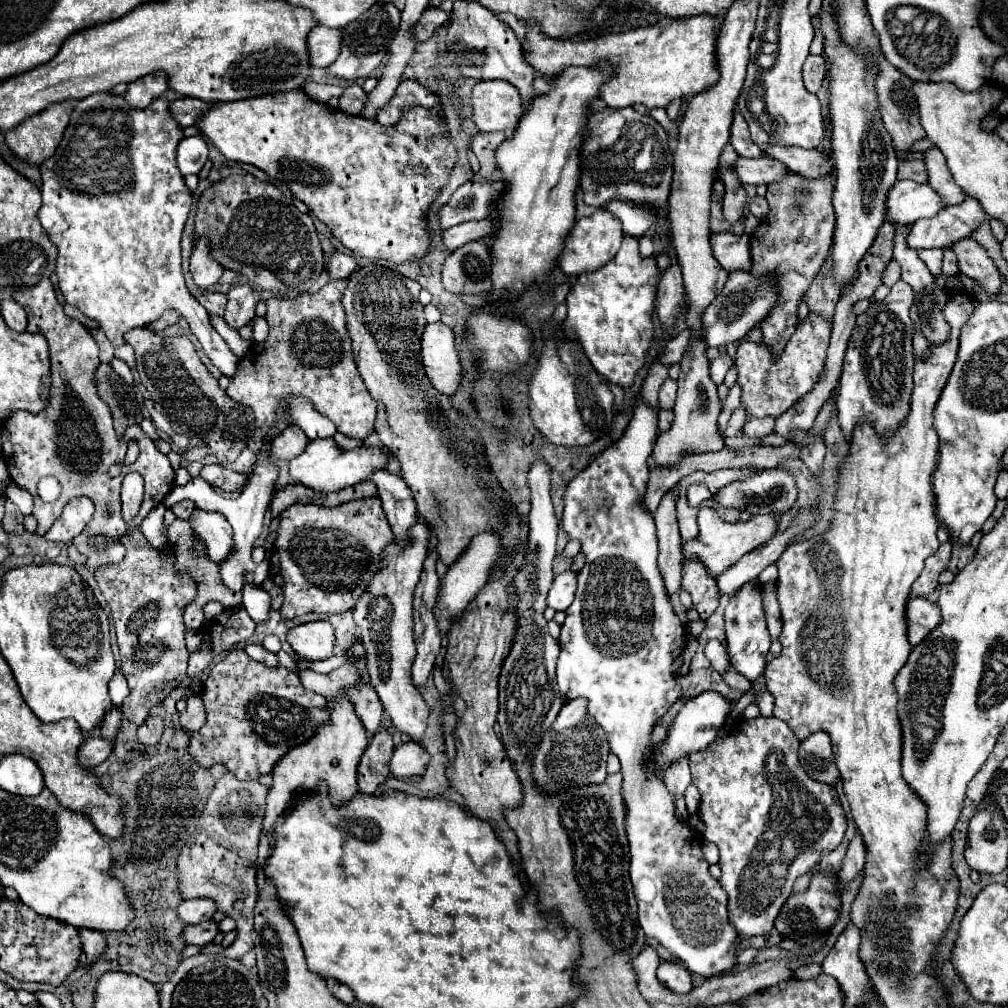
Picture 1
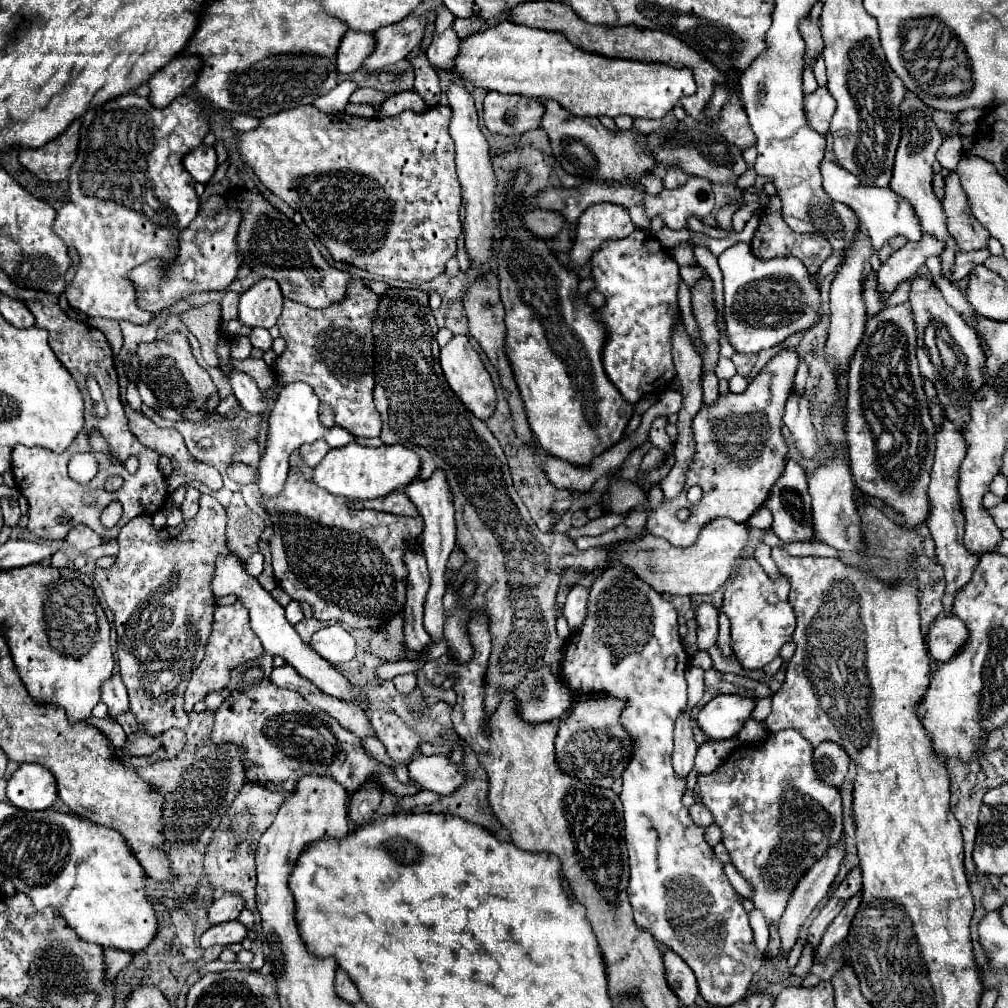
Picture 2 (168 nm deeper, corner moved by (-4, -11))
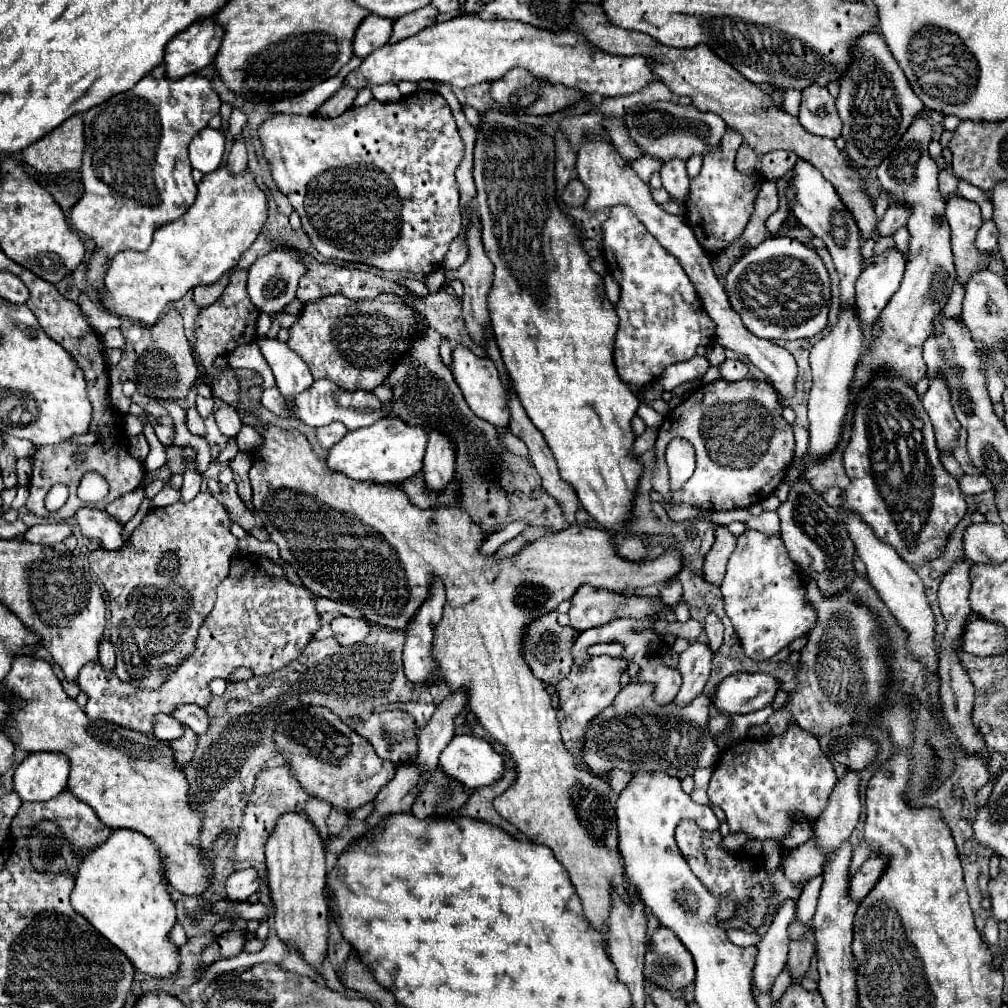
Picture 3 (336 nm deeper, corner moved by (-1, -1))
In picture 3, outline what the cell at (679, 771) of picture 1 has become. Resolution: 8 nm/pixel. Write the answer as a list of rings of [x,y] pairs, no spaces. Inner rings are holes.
[[[692,642],[680,654],[678,670],[682,674],[682,688],[674,700],[678,706],[684,706],[692,702],[698,694],[702,694],[710,668],[712,668],[712,650],[702,642]]]

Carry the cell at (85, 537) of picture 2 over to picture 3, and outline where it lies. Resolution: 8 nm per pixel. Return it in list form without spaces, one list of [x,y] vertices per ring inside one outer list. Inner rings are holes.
[[[80,508],[76,512],[76,524],[80,532],[90,540],[100,540],[102,548],[120,550],[128,546],[128,538],[122,532],[122,524],[104,510]]]

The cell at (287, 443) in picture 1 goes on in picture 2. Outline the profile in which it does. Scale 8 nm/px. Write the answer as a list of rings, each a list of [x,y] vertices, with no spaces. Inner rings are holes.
[[[317,440],[317,442],[313,442],[313,444],[303,444],[303,446],[299,448],[301,458],[303,458],[305,464],[311,466],[311,468],[317,466],[327,452],[329,452],[329,444],[327,444],[325,440]]]

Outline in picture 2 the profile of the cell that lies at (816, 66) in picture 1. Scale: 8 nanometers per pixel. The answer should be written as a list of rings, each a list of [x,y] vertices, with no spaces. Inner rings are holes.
[[[819,86],[815,92],[805,96],[805,114],[811,128],[821,134],[829,134],[829,120],[835,112],[835,100],[825,86]]]

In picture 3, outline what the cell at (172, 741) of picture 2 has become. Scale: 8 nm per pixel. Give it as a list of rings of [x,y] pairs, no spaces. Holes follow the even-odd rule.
[[[190,728],[184,730],[184,736],[182,736],[182,738],[170,742],[170,748],[174,750],[176,762],[178,762],[180,766],[188,766],[188,764],[190,764],[192,754],[194,754],[194,750],[196,750],[196,742],[198,742],[198,736],[196,736]]]

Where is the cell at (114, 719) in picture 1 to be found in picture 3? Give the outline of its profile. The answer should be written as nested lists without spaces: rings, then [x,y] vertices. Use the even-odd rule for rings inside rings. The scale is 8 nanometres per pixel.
[[[106,638],[100,640],[98,660],[100,660],[100,664],[102,664],[106,670],[112,670],[112,668],[114,668],[114,660],[116,660],[116,658],[114,658],[114,646],[112,646],[112,642],[106,640]]]

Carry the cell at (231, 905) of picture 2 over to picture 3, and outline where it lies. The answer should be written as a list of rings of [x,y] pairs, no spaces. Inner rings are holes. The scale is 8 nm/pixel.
[[[252,868],[238,870],[226,882],[228,900],[246,902],[248,896],[252,896],[258,890],[258,886],[260,886],[260,878],[258,878],[258,872],[256,870],[252,870]]]

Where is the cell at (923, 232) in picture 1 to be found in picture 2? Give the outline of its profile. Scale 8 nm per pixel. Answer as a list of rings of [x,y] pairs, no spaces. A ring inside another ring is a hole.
[[[927,232],[919,242],[907,242],[891,254],[887,264],[881,264],[881,270],[877,272],[879,290],[887,294],[893,292],[899,282],[907,280],[907,276],[915,274],[929,256],[939,256],[939,252],[943,252],[943,242],[927,236]]]

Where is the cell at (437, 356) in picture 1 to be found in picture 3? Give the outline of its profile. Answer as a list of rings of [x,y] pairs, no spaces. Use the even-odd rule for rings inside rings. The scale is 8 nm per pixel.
[[[456,346],[452,352],[452,374],[470,406],[470,410],[474,410],[480,418],[488,420],[496,428],[505,428],[509,425],[510,410],[508,410],[508,390],[510,386],[506,386],[500,378],[500,372],[496,370],[494,362],[490,358],[478,358],[476,354],[472,354],[466,346]]]

